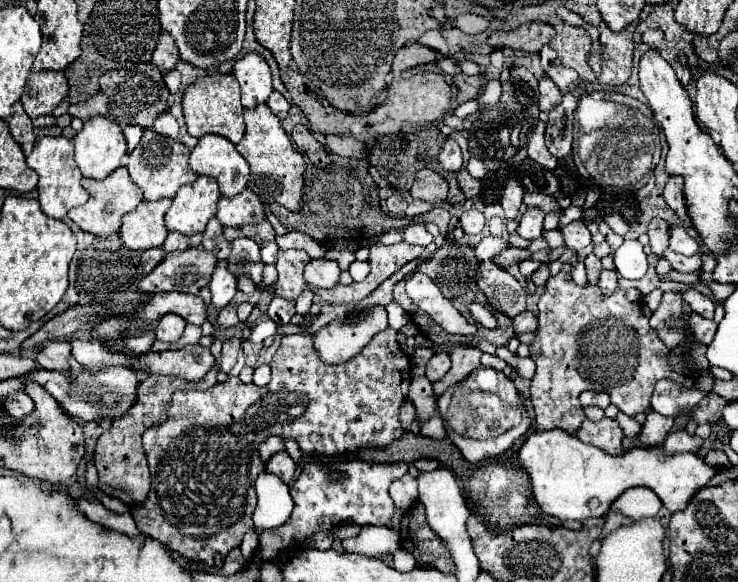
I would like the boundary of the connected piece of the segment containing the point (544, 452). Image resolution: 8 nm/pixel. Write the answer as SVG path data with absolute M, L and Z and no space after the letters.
M562 429L546 433L532 433L520 449L520 467L530 477L532 497L544 513L554 515L562 521L584 521L590 517L602 517L610 505L632 487L652 489L662 505L672 513L686 507L694 491L704 487L708 479L718 471L708 465L696 453L666 455L662 447L632 449L618 457L604 453L602 449L582 443L576 435Z

